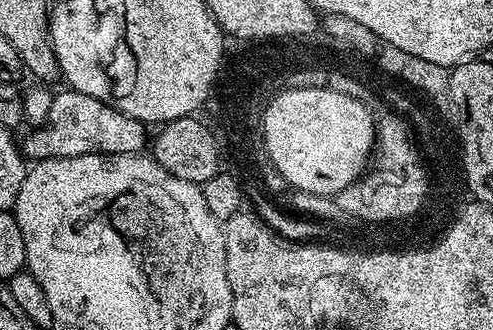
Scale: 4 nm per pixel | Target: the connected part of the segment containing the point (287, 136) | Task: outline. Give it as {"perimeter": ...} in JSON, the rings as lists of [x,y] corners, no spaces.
{"perimeter":[[[283,88],[279,92],[267,103],[266,110],[260,113],[260,141],[266,144],[265,156],[291,190],[307,195],[315,193],[318,199],[344,192],[352,179],[367,172],[366,164],[372,161],[376,149],[375,114],[355,98],[328,88]]]}

